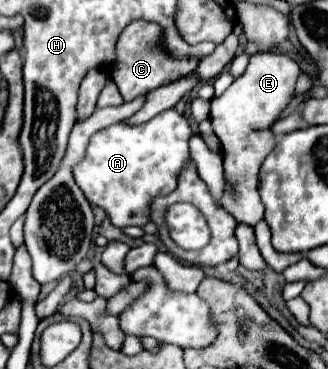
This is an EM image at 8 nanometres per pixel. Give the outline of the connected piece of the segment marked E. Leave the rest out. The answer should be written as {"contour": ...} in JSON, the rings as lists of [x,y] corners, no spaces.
{"contour":[[[256,53],[254,57],[250,57],[244,75],[238,77],[220,97],[214,97],[210,101],[210,121],[214,133],[222,143],[226,179],[238,191],[238,199],[224,195],[222,205],[240,223],[254,227],[264,215],[264,205],[258,195],[258,171],[266,155],[278,143],[272,125],[278,121],[280,113],[294,99],[294,87],[298,75],[300,75],[300,67],[288,55]]]}

